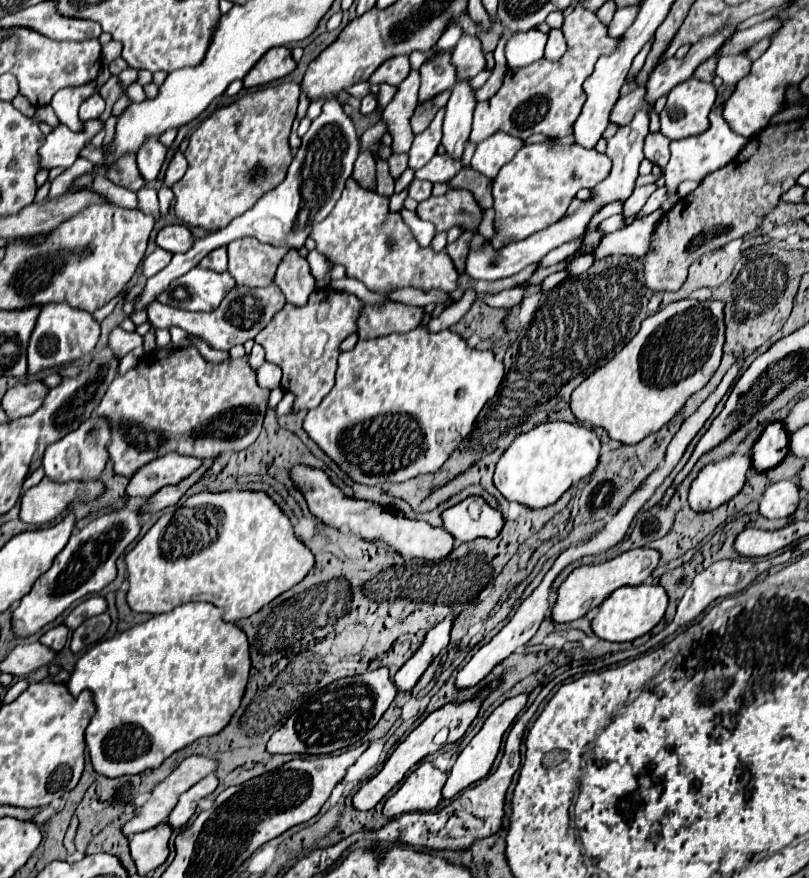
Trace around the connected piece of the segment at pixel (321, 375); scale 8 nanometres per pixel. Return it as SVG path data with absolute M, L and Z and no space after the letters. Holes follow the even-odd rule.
M326 290L322 296L312 292L306 306L292 306L286 304L266 328L260 330L260 334L254 338L260 346L266 350L266 360L274 362L282 368L282 388L296 394L294 410L312 410L316 408L322 398L332 390L332 384L336 382L336 366L340 356L340 344L350 336L358 332L358 318L364 310L364 302L360 302L354 294L348 292L336 292ZM322 330L328 334L328 342L324 346L324 352L320 358L310 358L302 352L302 340L306 334Z

